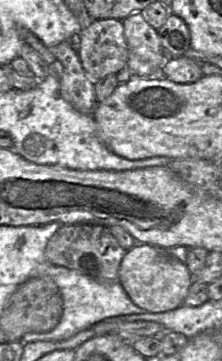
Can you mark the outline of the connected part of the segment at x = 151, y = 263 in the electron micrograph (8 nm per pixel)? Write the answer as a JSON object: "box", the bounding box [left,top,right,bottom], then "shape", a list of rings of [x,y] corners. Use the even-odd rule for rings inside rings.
{"box":[119,243,193,313],"shape":[[[137,243],[127,250],[119,268],[119,282],[130,299],[147,312],[160,313],[181,306],[193,283],[186,264],[174,258],[167,249]]]}

